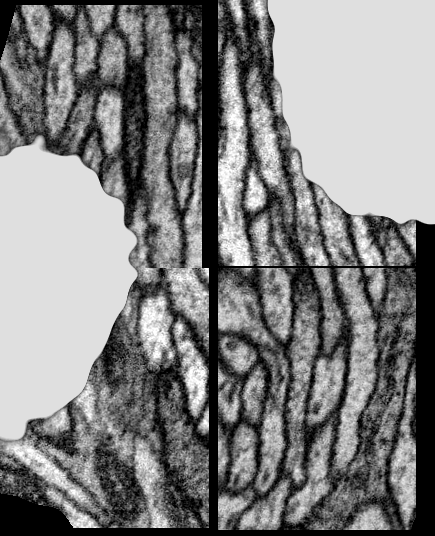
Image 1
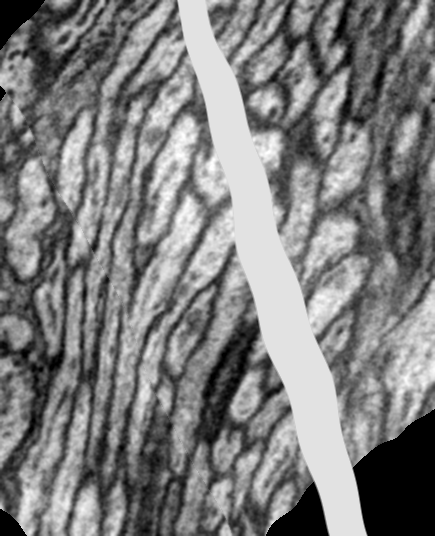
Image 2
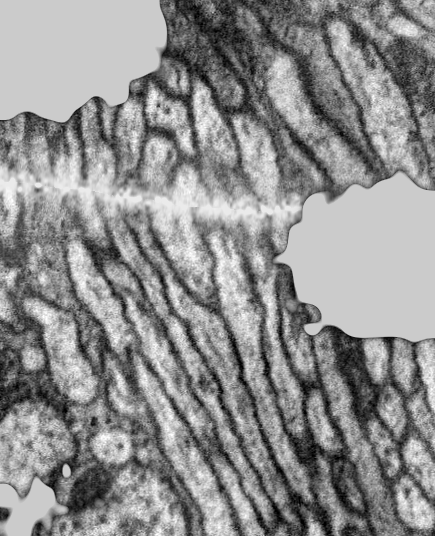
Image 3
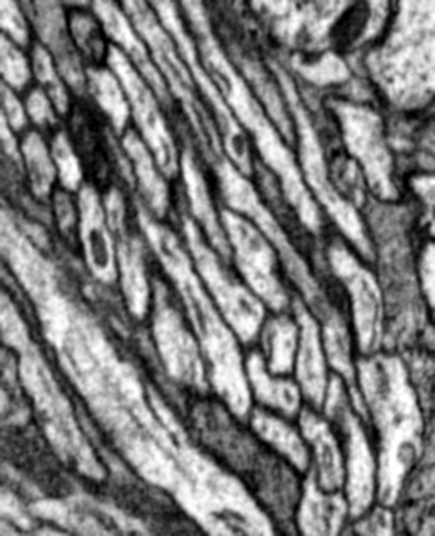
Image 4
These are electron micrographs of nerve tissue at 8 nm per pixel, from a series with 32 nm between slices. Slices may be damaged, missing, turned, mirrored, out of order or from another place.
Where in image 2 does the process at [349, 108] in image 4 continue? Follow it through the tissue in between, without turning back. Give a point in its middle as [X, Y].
[35, 208]

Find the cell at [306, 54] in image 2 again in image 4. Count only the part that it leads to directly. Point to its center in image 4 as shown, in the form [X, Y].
[280, 394]

